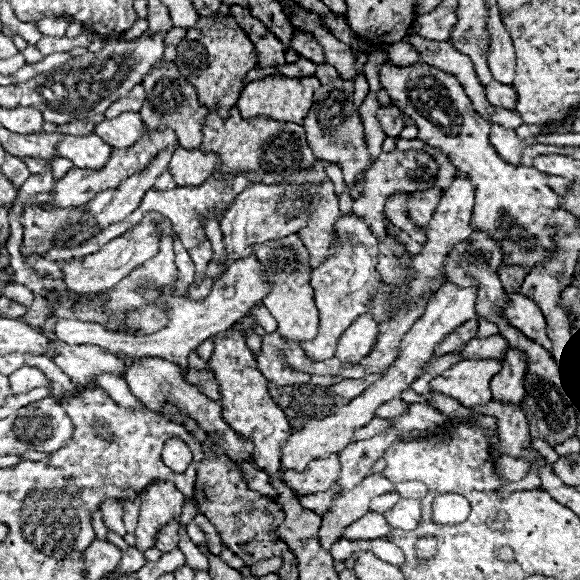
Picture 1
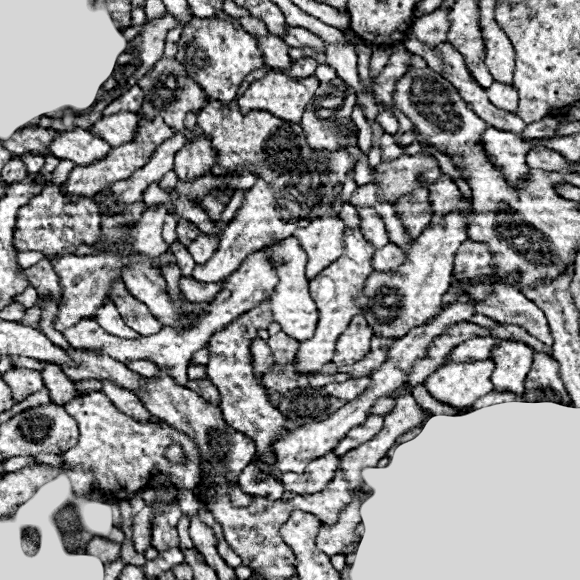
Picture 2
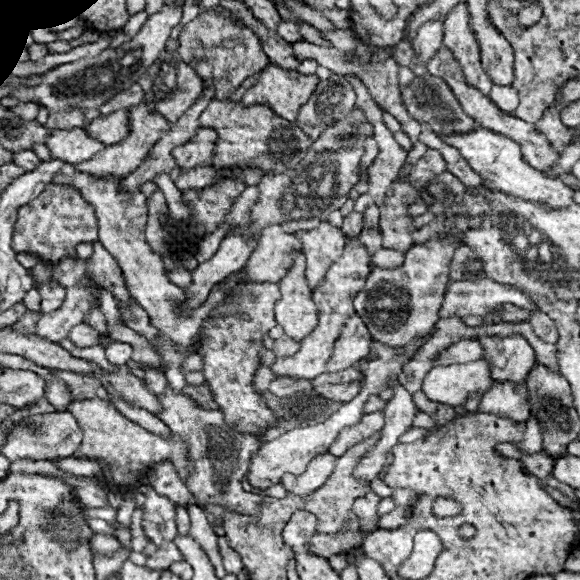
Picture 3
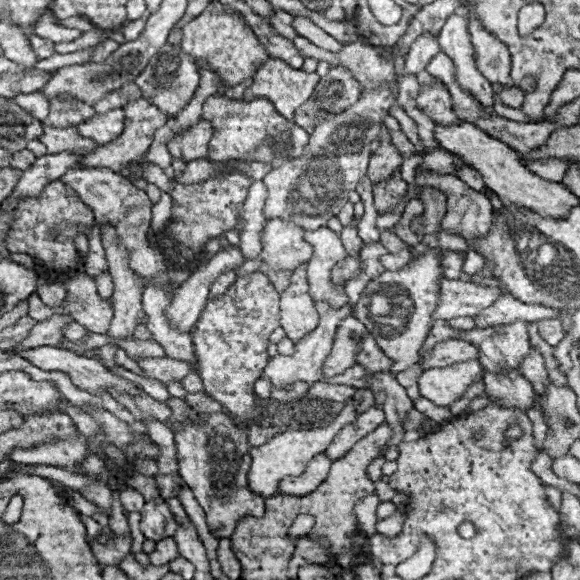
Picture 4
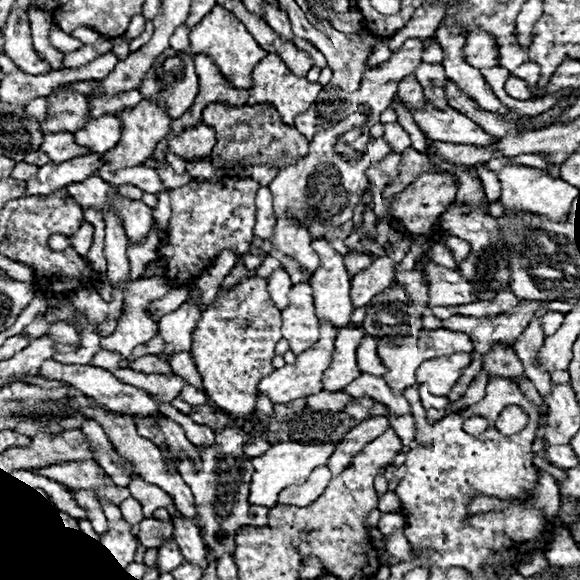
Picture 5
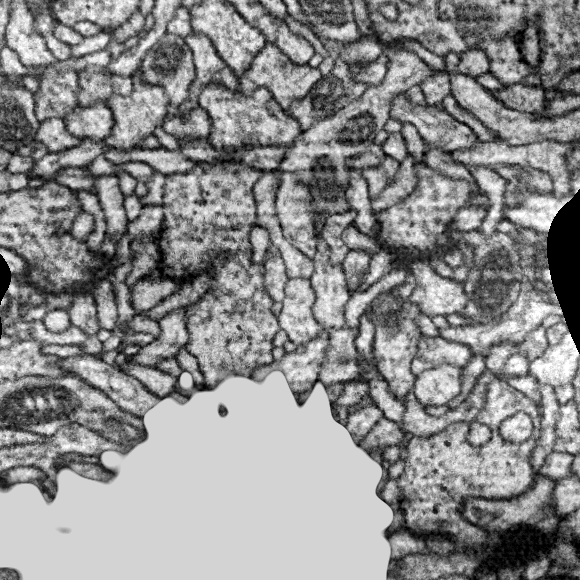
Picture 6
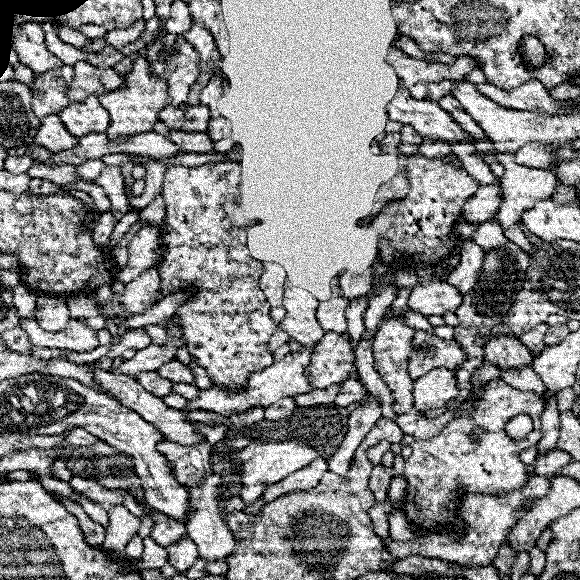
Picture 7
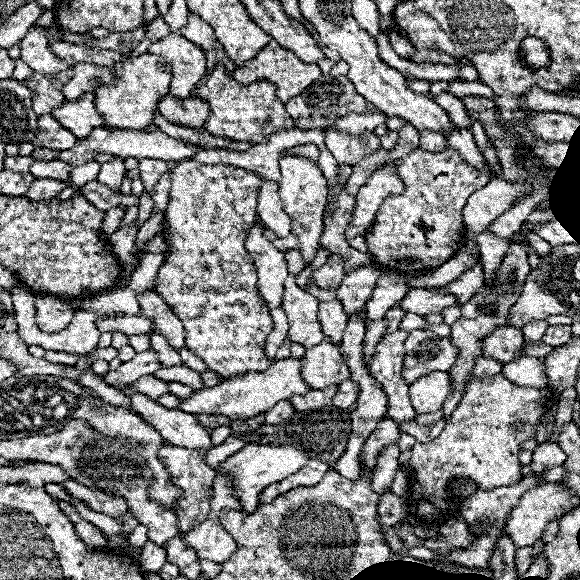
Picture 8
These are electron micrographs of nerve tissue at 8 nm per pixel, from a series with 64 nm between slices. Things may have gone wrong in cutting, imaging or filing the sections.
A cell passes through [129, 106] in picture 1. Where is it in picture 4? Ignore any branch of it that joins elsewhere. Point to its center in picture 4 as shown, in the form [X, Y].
[129, 94]

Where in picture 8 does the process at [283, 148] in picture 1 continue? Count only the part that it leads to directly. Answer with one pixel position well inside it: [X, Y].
[251, 114]

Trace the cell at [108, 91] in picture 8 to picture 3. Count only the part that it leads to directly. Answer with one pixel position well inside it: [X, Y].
[118, 161]

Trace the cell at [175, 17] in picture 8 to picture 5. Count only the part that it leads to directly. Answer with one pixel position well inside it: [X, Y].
[179, 41]

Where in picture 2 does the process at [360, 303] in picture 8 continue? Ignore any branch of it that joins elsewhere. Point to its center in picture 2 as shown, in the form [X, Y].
[348, 211]

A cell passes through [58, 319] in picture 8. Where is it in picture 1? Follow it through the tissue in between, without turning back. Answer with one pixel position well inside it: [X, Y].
[236, 291]

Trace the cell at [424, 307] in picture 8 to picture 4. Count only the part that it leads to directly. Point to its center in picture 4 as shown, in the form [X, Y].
[460, 299]

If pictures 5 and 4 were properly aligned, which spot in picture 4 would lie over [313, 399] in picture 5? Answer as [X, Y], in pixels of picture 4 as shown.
[311, 389]

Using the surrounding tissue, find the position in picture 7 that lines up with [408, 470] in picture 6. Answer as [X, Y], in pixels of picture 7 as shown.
[408, 470]

